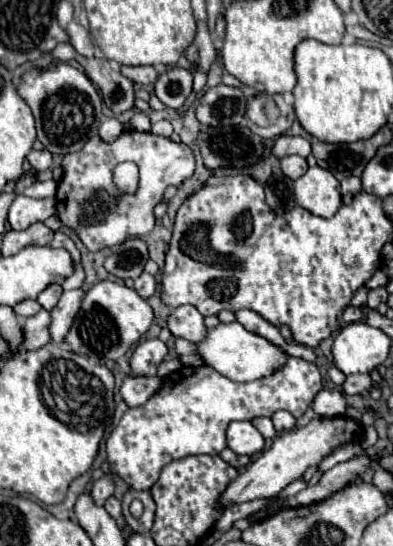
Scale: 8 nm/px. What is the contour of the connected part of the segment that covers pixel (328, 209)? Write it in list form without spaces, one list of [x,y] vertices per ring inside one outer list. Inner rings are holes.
[[[318,165],[294,181],[294,195],[300,207],[318,217],[332,217],[342,203],[338,179]]]

